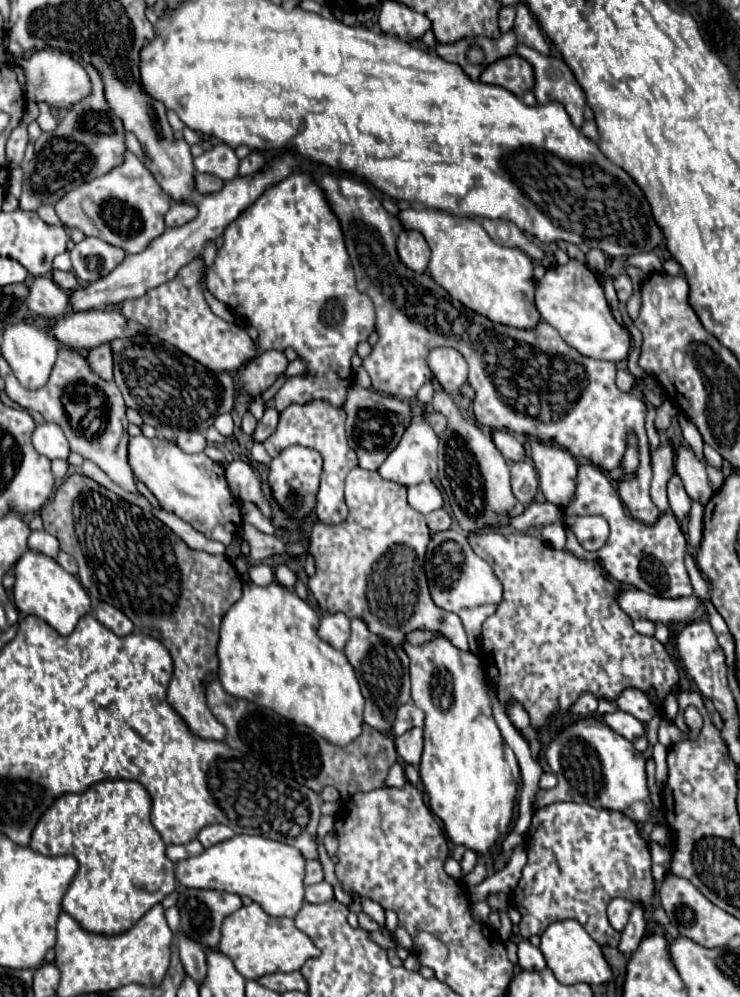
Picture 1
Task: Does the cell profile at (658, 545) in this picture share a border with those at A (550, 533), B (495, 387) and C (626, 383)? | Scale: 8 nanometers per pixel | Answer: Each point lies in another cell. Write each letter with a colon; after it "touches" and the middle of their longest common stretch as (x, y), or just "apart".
A: touches (565, 540)
B: touches (630, 513)
C: apart

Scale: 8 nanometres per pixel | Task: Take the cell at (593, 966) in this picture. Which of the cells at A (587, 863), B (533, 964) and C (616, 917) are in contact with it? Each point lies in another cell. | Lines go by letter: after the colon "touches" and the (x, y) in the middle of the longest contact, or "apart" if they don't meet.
A: touches (580, 924)
B: touches (543, 956)
C: apart

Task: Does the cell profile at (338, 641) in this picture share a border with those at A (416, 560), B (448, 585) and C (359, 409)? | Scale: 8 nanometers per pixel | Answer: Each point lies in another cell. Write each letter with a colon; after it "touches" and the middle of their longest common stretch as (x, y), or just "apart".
A: touches (337, 612)
B: apart
C: apart

